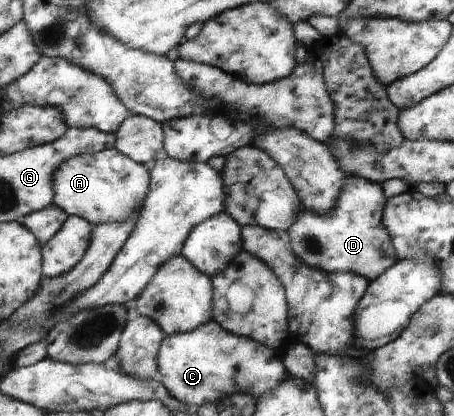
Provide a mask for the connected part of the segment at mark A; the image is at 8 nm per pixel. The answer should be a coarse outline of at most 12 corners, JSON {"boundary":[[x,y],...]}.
{"boundary":[[113,147],[73,156],[53,203],[93,225],[136,222],[151,172]]}

